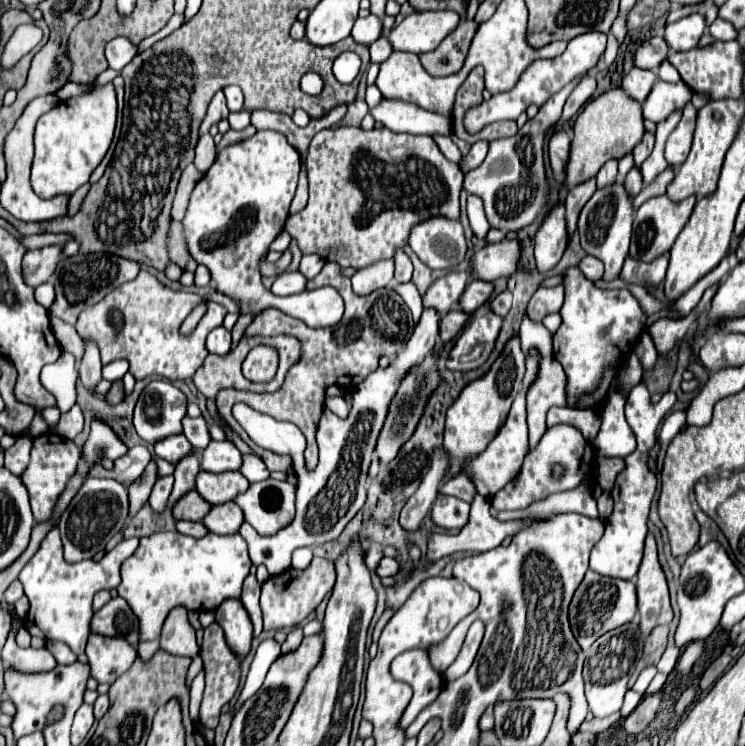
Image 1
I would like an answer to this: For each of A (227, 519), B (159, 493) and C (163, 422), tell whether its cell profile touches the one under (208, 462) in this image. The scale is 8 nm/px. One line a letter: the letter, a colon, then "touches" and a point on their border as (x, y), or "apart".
A: apart
B: apart
C: apart

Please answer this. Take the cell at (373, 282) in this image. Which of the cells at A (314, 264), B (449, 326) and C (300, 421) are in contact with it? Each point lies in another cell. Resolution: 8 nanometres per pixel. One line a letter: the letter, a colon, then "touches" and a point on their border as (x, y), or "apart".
A: apart
B: apart
C: touches (365, 295)

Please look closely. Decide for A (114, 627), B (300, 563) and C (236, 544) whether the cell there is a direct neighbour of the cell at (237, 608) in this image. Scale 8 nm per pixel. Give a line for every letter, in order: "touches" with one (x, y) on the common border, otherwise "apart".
A: apart
B: apart
C: touches (225, 600)

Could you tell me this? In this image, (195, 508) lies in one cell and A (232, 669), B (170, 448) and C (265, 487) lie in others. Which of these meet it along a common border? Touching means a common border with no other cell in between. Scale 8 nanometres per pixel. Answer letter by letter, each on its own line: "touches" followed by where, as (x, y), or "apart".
A: apart
B: apart
C: apart

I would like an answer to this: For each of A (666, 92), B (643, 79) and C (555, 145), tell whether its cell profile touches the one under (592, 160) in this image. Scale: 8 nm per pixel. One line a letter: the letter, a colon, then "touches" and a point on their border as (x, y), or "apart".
A: touches (641, 111)
B: touches (629, 95)
C: touches (568, 155)

